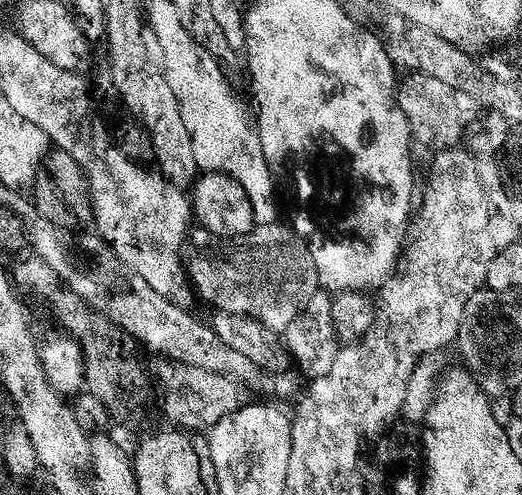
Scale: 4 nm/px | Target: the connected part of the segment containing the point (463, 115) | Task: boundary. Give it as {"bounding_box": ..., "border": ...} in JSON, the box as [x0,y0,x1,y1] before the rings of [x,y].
{"bounding_box":[396,72,480,150],"border":[[[406,72],[397,81],[396,95],[398,109],[408,118],[410,134],[415,145],[441,150],[453,148],[463,143],[466,127],[478,117],[480,105],[469,94],[461,90],[452,90],[445,82],[431,78],[429,74]]]}

